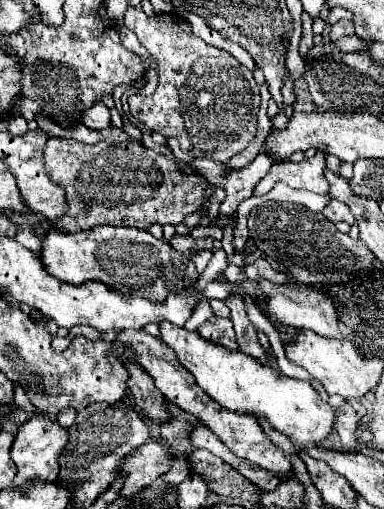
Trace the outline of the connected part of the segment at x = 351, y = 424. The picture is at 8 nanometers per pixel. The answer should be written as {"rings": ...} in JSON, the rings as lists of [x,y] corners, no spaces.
{"rings":[[[343,403],[339,405],[339,414],[335,419],[335,429],[341,437],[341,443],[345,449],[355,449],[359,451],[359,443],[355,439],[355,429],[357,429],[357,423],[359,423],[359,417],[357,413],[352,409],[349,403]]]}

